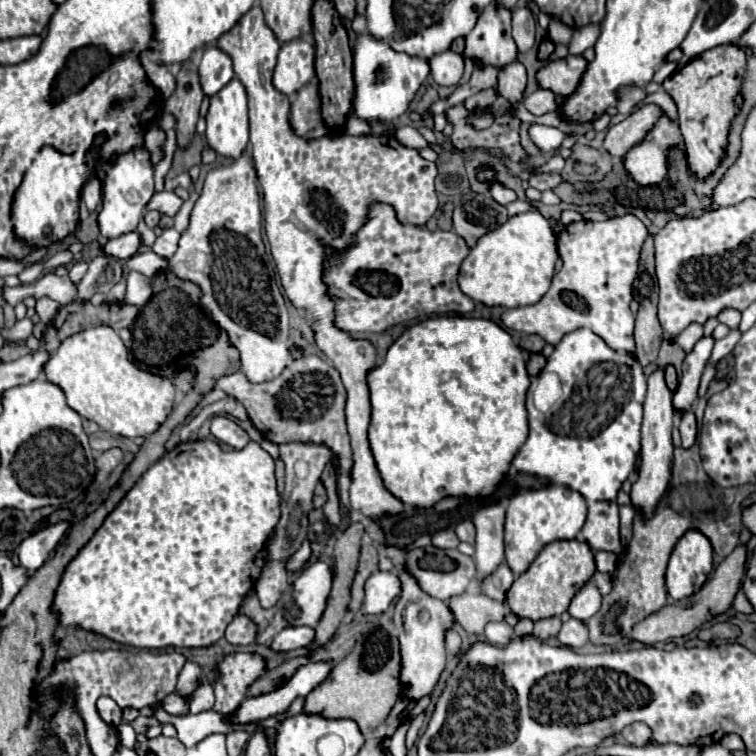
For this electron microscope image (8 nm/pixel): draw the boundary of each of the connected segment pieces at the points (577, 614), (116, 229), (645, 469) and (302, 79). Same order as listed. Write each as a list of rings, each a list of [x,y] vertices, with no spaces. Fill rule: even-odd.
[[[588,581],[588,583],[574,595],[574,599],[572,599],[570,607],[568,607],[568,613],[570,613],[574,619],[588,621],[594,613],[598,613],[600,603],[602,603],[602,593],[600,593],[600,589],[596,587],[594,581]]]
[[[142,145],[122,153],[106,173],[102,181],[102,207],[98,213],[98,227],[106,239],[120,237],[124,233],[136,231],[146,203],[154,195],[154,165],[150,161],[150,151]]]
[[[656,369],[648,377],[648,393],[644,401],[644,421],[642,421],[642,453],[640,453],[640,471],[638,479],[632,485],[630,497],[632,505],[642,509],[642,513],[652,513],[658,499],[668,487],[670,471],[672,471],[672,421],[674,421],[674,407],[672,407],[672,391],[666,387],[664,369]]]
[[[304,39],[284,41],[280,45],[278,63],[272,83],[284,95],[294,95],[314,77],[314,45]]]

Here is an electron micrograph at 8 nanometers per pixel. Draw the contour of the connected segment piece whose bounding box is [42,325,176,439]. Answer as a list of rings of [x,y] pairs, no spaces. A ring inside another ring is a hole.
[[[100,325],[94,329],[86,329],[82,333],[76,333],[76,335],[68,337],[66,341],[62,341],[58,351],[52,353],[50,359],[44,363],[42,371],[50,383],[58,385],[66,393],[68,407],[74,409],[84,419],[98,423],[104,431],[114,433],[114,435],[122,435],[122,437],[130,437],[130,439],[146,437],[146,435],[154,433],[170,415],[170,411],[174,407],[176,389],[170,383],[170,379],[142,371],[139,366],[130,363],[128,356],[129,349],[122,343],[118,333],[106,325]]]

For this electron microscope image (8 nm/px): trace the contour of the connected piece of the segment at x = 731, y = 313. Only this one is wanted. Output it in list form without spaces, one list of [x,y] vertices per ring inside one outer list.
[[[724,309],[718,315],[718,321],[724,323],[724,325],[728,325],[730,329],[736,329],[738,323],[740,323],[740,311],[736,311],[736,309]]]

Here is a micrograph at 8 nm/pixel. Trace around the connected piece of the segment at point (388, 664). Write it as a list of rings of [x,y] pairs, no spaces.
[[[372,625],[352,647],[352,651],[338,663],[334,663],[330,675],[314,687],[302,707],[306,715],[320,715],[324,719],[352,719],[360,731],[372,731],[382,725],[398,701],[398,637],[388,633],[384,625]]]

